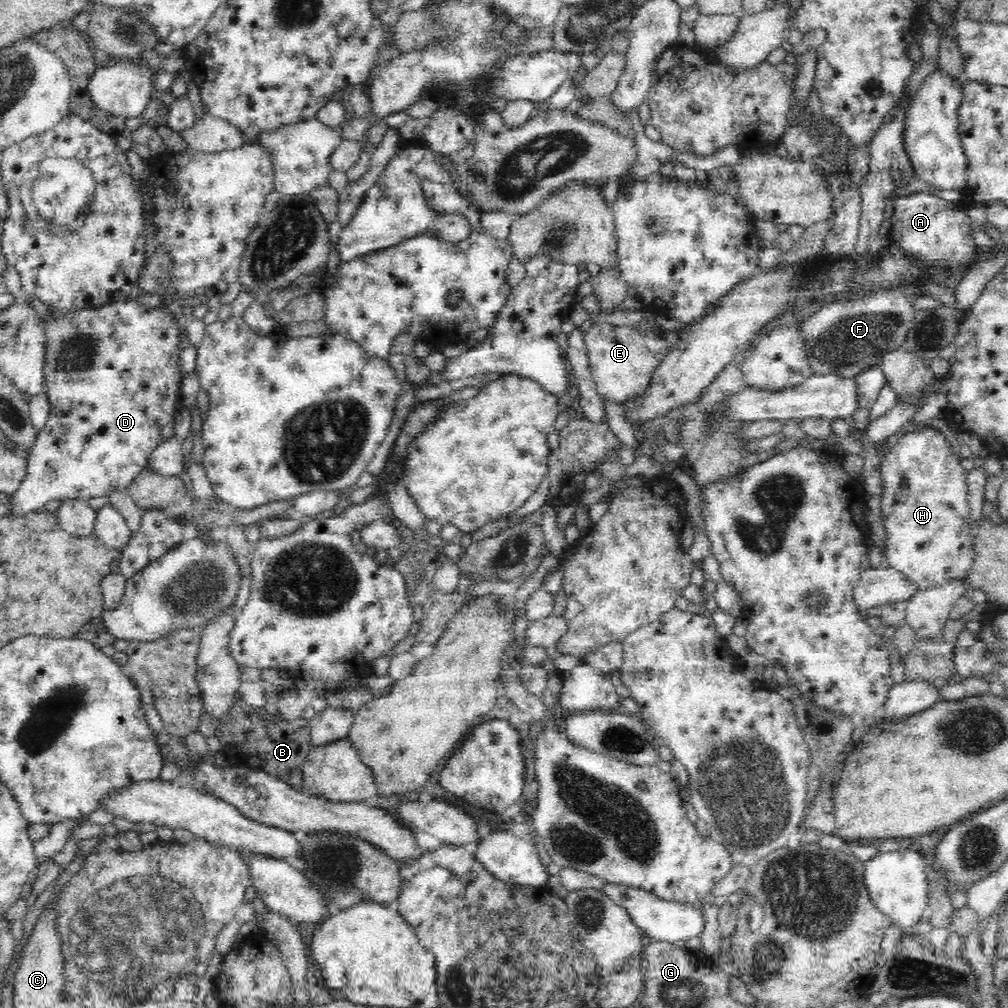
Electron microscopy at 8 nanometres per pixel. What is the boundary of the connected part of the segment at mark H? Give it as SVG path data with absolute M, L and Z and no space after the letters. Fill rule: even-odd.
M928 426L918 430L916 433L907 433L903 437L900 437L897 444L881 460L881 476L884 480L884 491L880 499L884 523L888 532L886 546L884 548L885 557L883 565L902 571L910 580L916 582L919 589L928 588L928 586L934 586L934 584L940 584L940 582L946 582L952 578L960 579L962 576L967 576L968 570L970 570L970 564L972 564L972 558L974 558L969 507L966 501L966 477L960 465L961 458L959 455L954 454L952 448L954 446L950 444L948 438L942 432Z

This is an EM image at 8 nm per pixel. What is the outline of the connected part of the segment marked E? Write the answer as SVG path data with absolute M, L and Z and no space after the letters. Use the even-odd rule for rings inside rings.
M610 322L594 324L585 332L590 374L594 387L605 400L623 404L646 388L654 368L668 353L668 343L654 337L652 333L631 326L614 326Z

